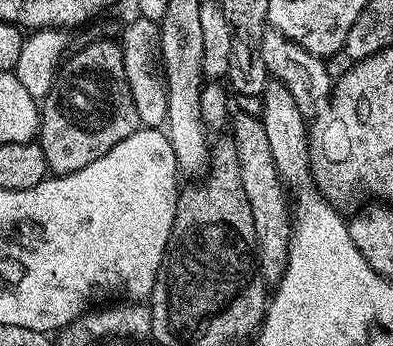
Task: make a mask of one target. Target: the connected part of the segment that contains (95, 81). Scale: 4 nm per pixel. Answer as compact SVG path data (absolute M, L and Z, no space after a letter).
M98 39L72 55L61 64L60 74L54 80L53 89L40 103L42 152L46 158L47 168L55 176L71 175L84 169L84 165L92 165L92 161L105 159L108 149L120 145L120 141L124 141L140 127L136 101L132 101L132 89L128 89L128 81L124 73L121 42L114 40L113 43L110 39Z

